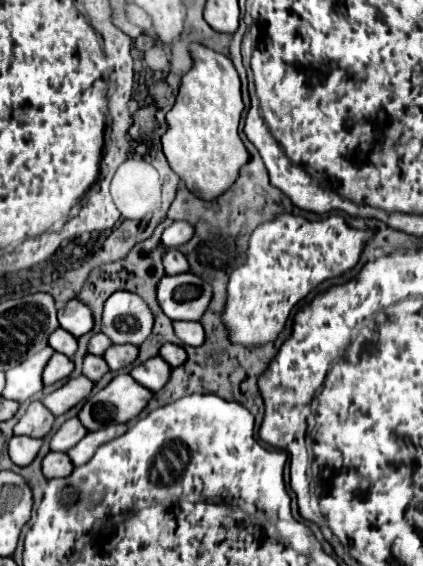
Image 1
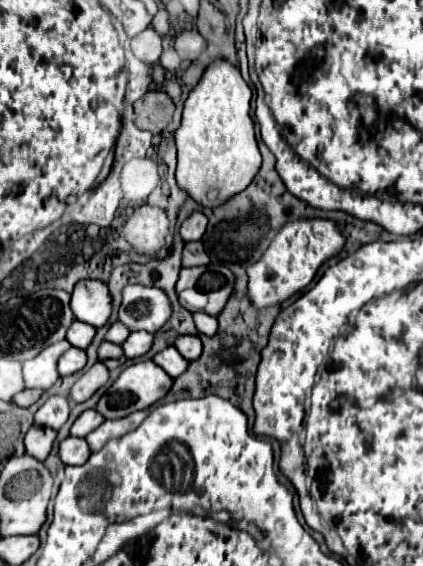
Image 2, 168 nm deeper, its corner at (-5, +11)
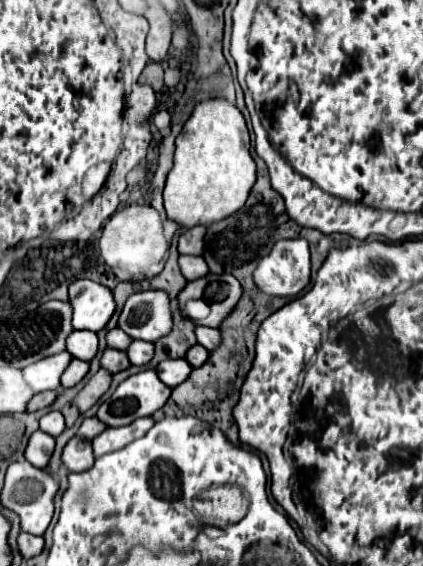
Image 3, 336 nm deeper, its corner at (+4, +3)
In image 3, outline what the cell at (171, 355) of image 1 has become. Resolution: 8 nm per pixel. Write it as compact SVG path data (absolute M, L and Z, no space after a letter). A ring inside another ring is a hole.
M194 345L194 347L188 349L188 353L186 353L186 361L188 361L192 367L200 367L200 365L206 363L208 355L210 355L208 349L204 349L202 345Z

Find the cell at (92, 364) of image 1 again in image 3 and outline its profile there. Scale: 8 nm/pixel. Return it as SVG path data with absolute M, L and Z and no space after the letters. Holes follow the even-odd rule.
M106 349L104 355L102 355L100 365L102 365L104 369L108 369L110 373L118 373L118 371L122 371L122 369L128 369L128 367L130 367L130 361L128 361L126 351Z

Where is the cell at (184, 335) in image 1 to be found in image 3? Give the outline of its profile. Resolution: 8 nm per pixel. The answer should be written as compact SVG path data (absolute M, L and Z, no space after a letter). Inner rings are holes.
M196 327L196 337L198 337L198 343L208 351L214 351L220 345L220 329Z

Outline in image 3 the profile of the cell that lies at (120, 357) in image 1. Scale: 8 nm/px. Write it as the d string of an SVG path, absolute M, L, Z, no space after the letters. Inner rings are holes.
M134 341L128 349L128 359L132 365L146 365L154 357L154 343L148 341Z

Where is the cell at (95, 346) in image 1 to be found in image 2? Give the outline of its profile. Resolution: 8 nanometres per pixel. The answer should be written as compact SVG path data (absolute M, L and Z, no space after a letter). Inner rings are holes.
M119 321L113 323L105 335L105 341L111 341L111 343L123 343L127 337L129 337L129 329L125 325L121 325Z

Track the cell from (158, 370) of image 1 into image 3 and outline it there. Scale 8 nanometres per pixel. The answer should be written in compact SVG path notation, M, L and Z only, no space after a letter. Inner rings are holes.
M172 359L172 361L162 361L156 371L160 381L174 389L188 379L188 375L192 373L192 365L186 359Z

